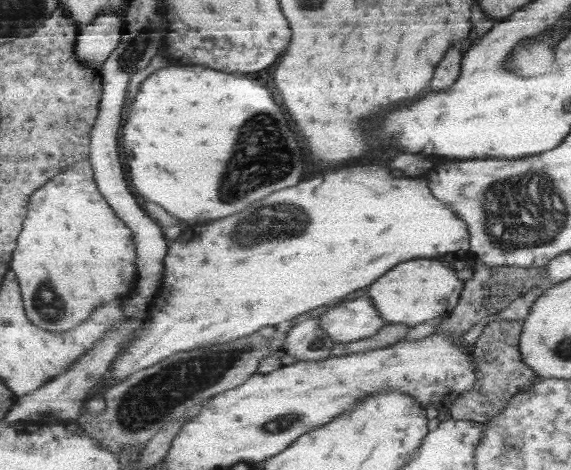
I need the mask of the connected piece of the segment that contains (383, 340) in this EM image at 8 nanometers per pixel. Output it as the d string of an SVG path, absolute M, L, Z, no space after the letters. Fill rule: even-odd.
M386 323L379 333L371 338L357 340L355 342L335 343L331 350L331 357L340 357L353 353L367 352L375 349L387 348L403 340L409 334L409 325Z

